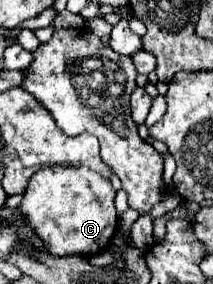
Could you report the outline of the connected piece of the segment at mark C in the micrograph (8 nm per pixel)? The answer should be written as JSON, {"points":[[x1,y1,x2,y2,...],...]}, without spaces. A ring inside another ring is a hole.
{"points":[[64,166,42,168,28,182,22,204,20,204,20,212,26,220,26,224,34,228,34,234,42,240,44,248,50,254,54,254,54,256,96,256,96,254,102,254,110,246,110,240,116,232,118,216,116,216,116,208,114,208,114,196,116,196,116,192,114,192,110,180,102,178,100,174,94,174,92,170,86,170,84,166,80,166,80,168,64,168]]}

